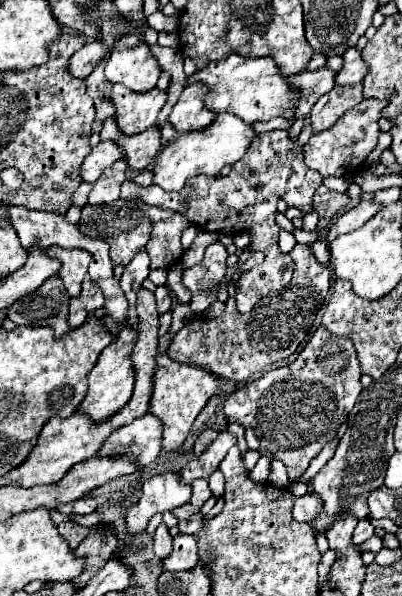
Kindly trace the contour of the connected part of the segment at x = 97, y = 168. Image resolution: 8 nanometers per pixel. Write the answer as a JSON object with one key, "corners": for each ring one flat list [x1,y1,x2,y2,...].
{"corners":[[112,140,98,142,82,164,80,174,82,174,84,182,96,182,102,176,102,172,120,158,124,158,124,150,120,146,116,146,116,142,112,142]]}

